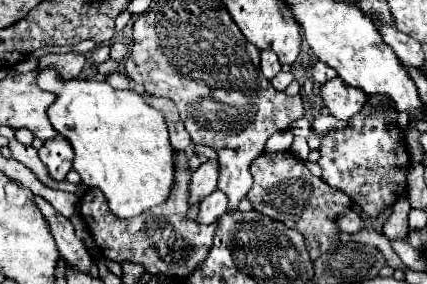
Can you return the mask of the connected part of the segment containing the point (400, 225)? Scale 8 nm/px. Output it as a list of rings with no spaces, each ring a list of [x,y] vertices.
[[[405,192],[401,198],[397,198],[395,206],[393,206],[393,212],[387,220],[387,224],[383,226],[383,232],[389,240],[395,240],[395,238],[405,238],[407,236],[407,214],[409,214],[411,206],[409,206],[409,194]]]

